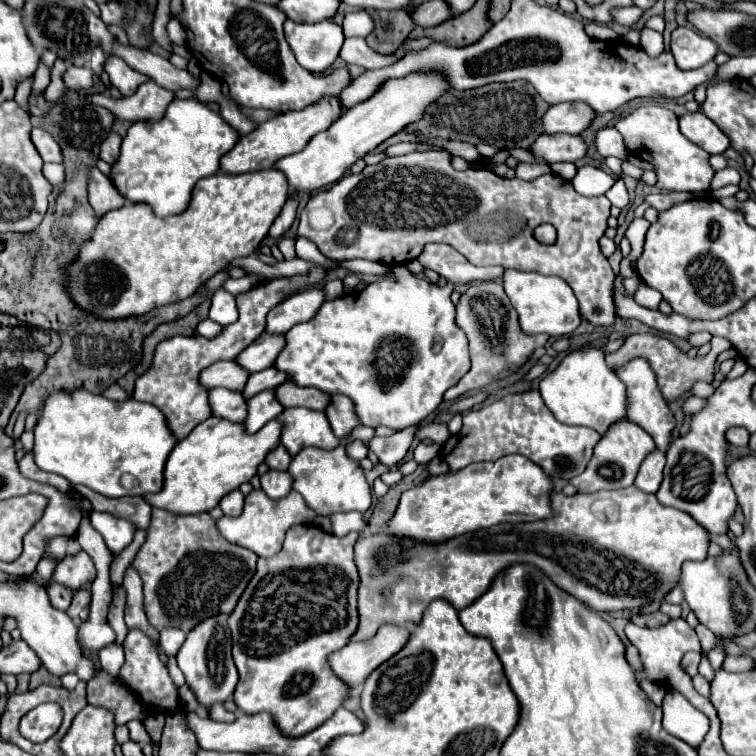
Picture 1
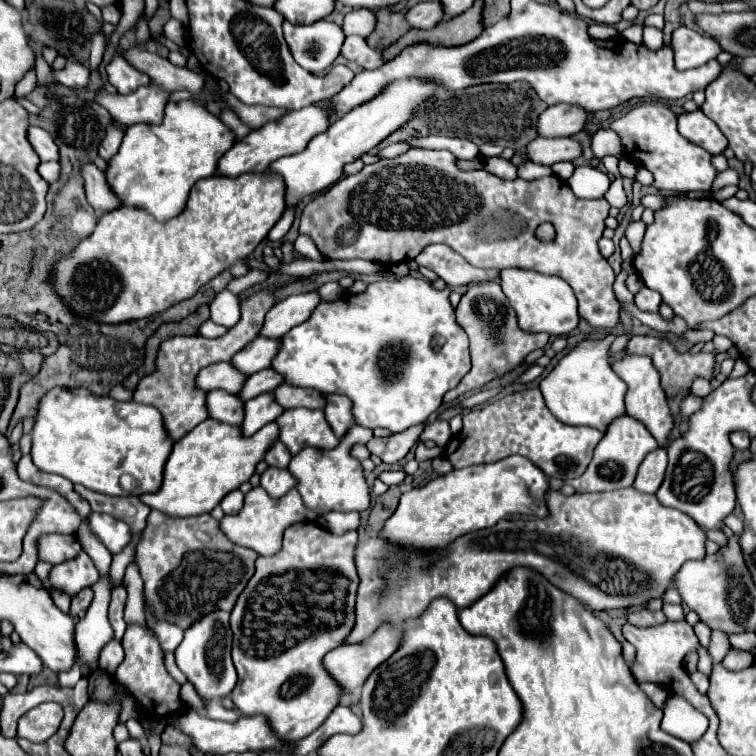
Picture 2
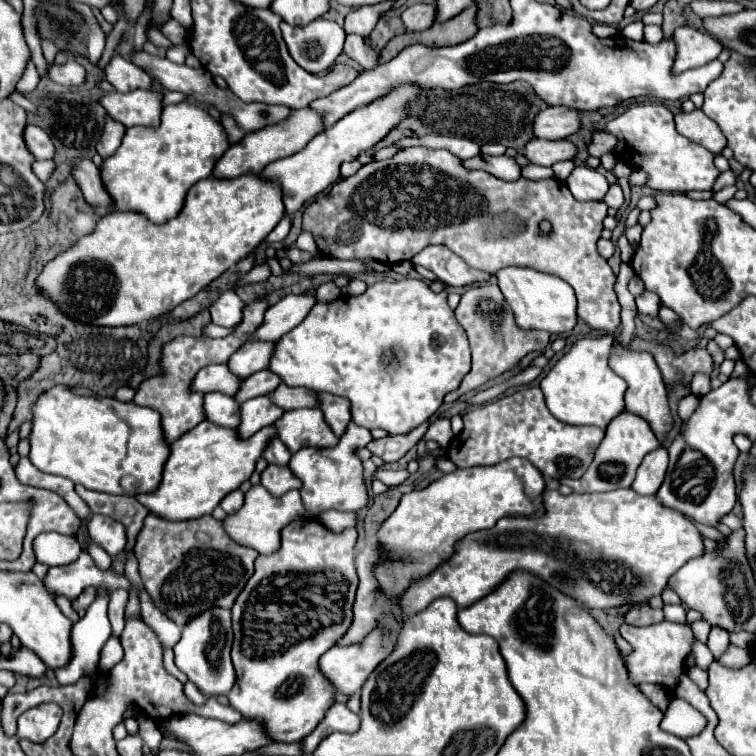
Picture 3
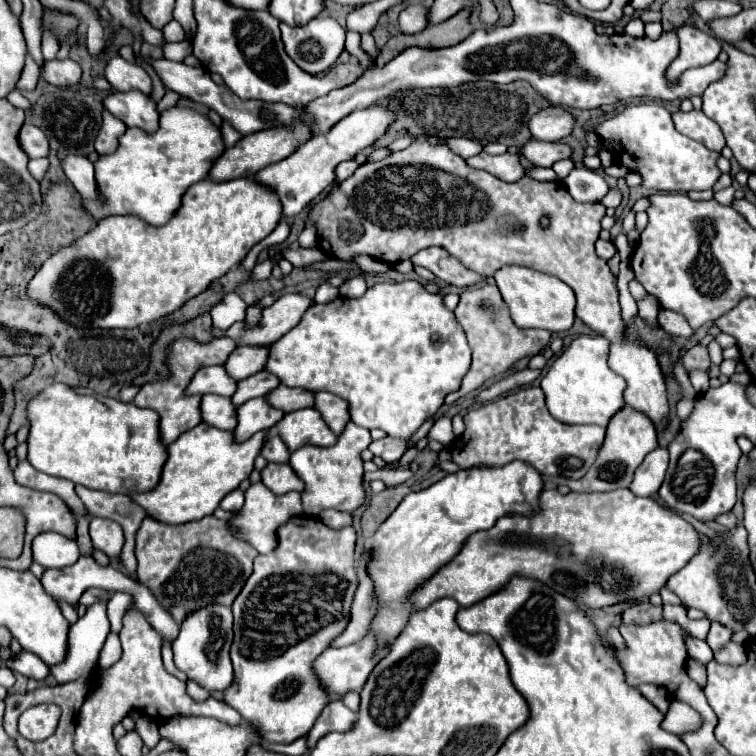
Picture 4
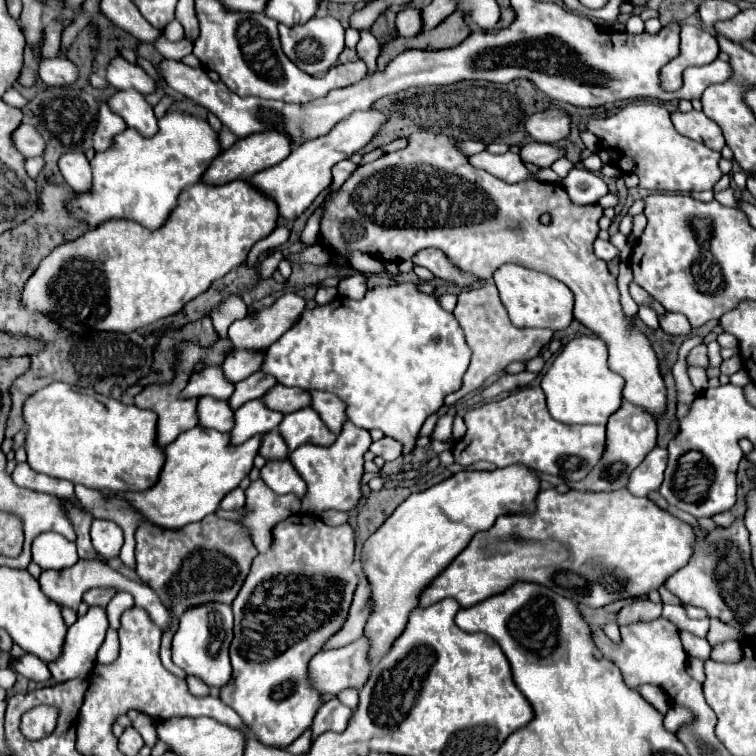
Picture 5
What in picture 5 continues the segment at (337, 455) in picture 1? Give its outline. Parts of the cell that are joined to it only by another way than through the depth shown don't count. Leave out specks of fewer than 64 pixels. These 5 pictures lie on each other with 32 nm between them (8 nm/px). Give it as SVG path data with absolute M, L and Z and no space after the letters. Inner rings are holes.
M346 422L338 440L332 446L316 446L316 444L304 444L296 448L290 454L290 462L296 468L296 472L304 478L308 490L302 498L302 512L318 516L324 510L354 510L356 504L362 498L360 480L362 480L362 464L364 464L364 452L370 448L372 438L370 432L364 428L354 426L352 422Z

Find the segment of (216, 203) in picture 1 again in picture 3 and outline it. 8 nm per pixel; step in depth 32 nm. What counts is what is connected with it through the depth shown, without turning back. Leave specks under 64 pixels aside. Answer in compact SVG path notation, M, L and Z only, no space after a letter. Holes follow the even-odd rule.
M256 174L240 178L204 178L196 182L184 202L182 212L166 224L152 224L138 212L108 212L96 230L80 238L70 250L48 262L36 284L42 288L70 318L96 326L128 326L156 318L180 302L196 296L206 284L246 258L284 216L280 184L260 180Z

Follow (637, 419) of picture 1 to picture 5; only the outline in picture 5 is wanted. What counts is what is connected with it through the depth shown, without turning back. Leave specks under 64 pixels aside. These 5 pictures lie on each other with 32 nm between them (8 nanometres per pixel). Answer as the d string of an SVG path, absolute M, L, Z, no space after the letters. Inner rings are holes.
M422 130L410 136L410 144L404 150L390 152L376 162L358 166L340 190L328 196L320 220L320 244L326 250L332 248L332 252L350 254L358 250L386 262L410 260L418 250L440 248L456 266L476 274L480 280L492 278L496 268L510 262L558 278L574 292L574 318L608 344L610 370L626 380L624 398L658 418L666 412L666 388L658 368L658 358L648 338L634 328L632 318L622 314L616 278L608 272L606 262L594 256L592 244L598 238L598 220L602 214L604 208L598 204L572 204L560 184L538 182L532 178L522 180L520 184L506 184L486 170L472 168L468 158L456 150L454 138ZM546 212L552 216L550 226L540 224L540 216Z

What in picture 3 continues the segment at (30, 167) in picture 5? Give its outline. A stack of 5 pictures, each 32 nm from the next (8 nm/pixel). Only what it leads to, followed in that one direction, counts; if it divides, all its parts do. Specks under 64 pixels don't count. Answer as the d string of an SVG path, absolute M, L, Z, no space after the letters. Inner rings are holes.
M36 160L34 162L34 174L40 176L40 180L44 180L44 182L48 178L52 178L54 170L56 170L56 164L52 160Z

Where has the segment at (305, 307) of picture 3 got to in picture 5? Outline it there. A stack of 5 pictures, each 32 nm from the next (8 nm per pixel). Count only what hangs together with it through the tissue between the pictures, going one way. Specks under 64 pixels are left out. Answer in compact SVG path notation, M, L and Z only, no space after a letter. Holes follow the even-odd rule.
M284 294L270 308L236 320L228 330L228 338L234 348L264 350L298 322L304 312L304 304L306 298L298 294Z

